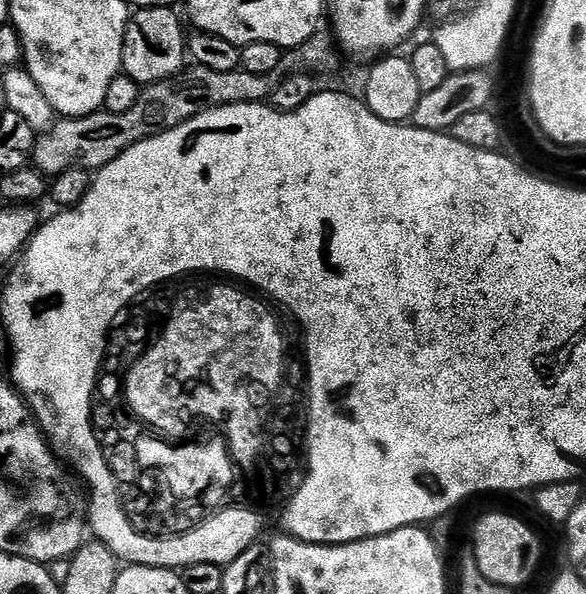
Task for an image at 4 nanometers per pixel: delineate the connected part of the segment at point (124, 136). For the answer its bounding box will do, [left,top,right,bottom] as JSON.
[32,65,284,176]

